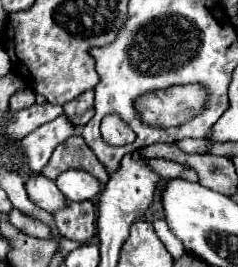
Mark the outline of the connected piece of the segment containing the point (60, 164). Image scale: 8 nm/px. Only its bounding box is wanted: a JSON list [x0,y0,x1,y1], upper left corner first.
[42,137,110,183]

